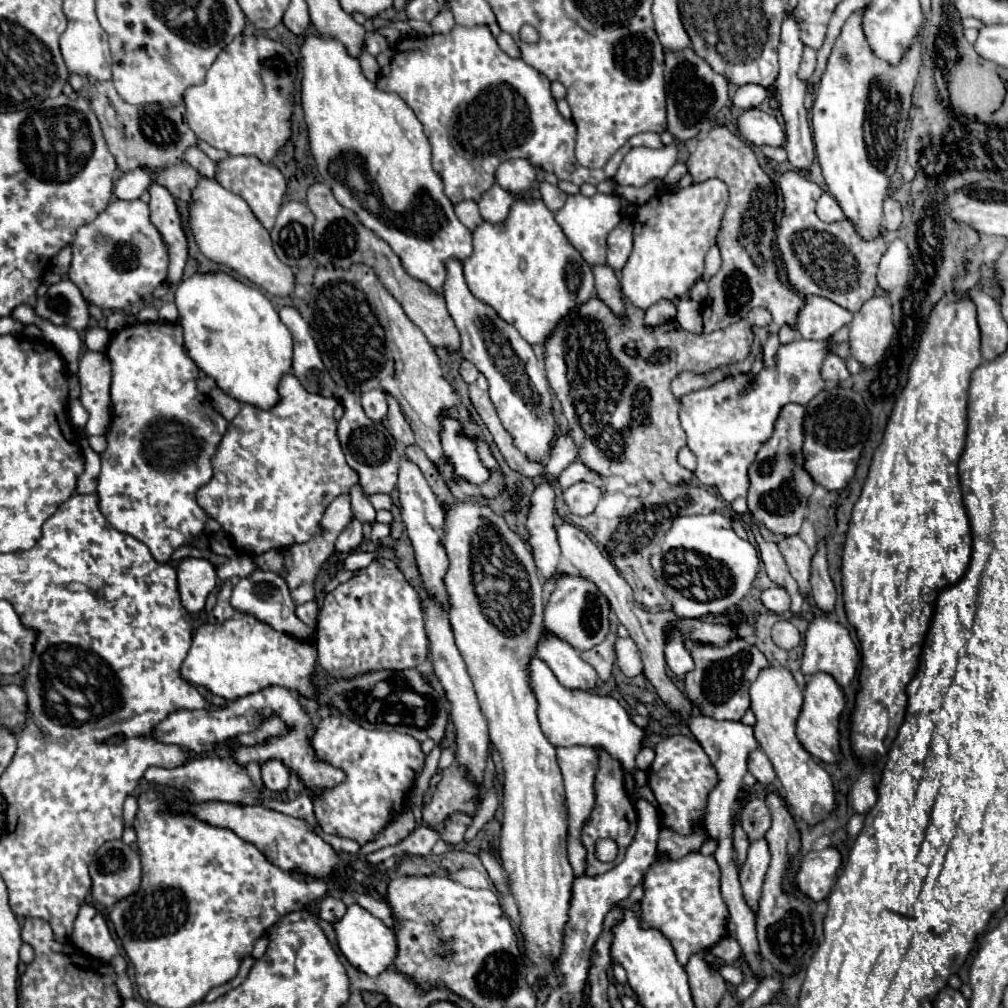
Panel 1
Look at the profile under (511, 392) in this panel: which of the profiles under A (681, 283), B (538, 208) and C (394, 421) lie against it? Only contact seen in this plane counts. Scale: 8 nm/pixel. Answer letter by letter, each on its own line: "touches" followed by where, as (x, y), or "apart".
A: apart
B: touches (492, 307)
C: apart

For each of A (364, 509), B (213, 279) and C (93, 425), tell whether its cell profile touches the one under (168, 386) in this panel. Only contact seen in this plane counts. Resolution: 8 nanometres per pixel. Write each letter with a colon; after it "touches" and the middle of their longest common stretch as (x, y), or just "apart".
A: apart
B: touches (182, 333)
C: touches (108, 391)

